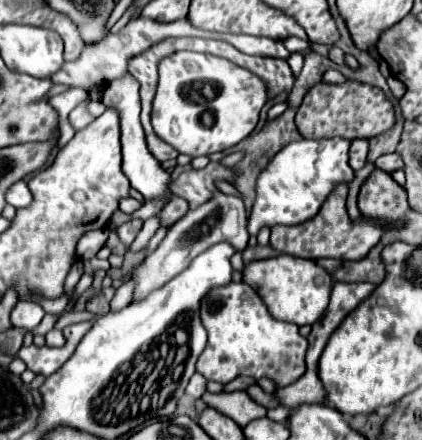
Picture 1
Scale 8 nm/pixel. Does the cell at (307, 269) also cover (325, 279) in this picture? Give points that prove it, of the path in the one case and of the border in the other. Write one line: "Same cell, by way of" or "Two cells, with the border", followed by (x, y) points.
Same cell, by way of (317, 270)

